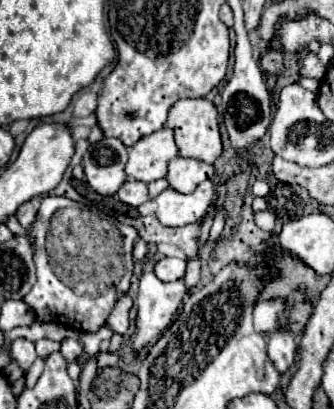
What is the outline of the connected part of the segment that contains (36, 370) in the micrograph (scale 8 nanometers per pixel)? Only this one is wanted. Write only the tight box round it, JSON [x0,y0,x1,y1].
[26,357,44,388]

